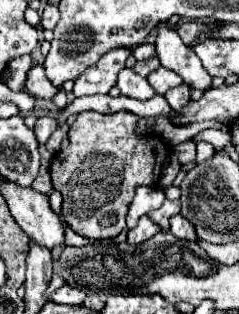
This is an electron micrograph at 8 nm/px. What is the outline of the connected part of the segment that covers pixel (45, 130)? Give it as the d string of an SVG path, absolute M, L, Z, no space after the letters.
M39 117L37 123L35 123L35 129L33 129L39 145L45 145L55 129L57 129L57 123L55 123L53 117Z

